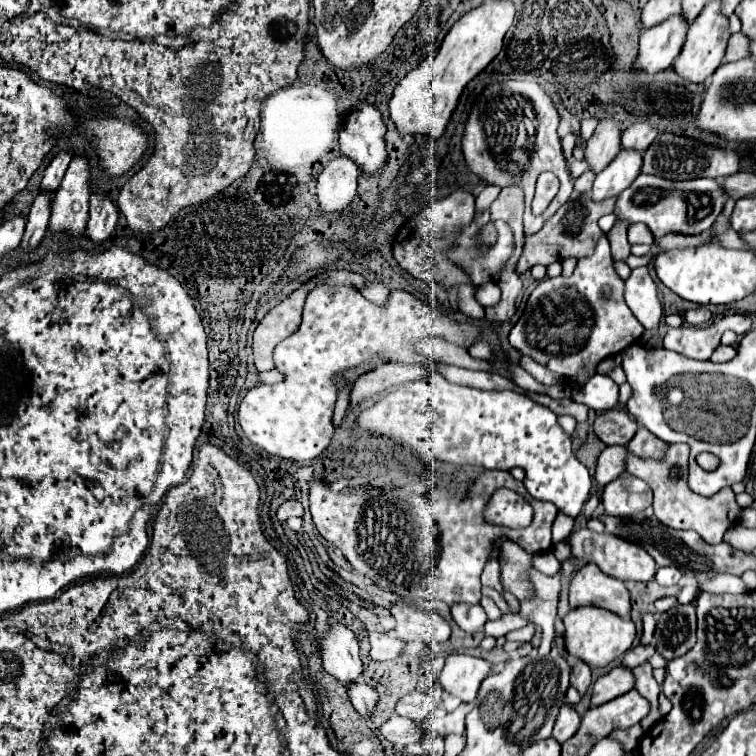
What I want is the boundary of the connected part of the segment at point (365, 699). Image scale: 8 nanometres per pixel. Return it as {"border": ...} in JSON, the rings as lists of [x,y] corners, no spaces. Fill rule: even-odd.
{"border":[[[362,681],[348,683],[346,689],[348,689],[348,697],[350,697],[354,709],[356,709],[362,717],[368,717],[368,715],[374,711],[376,701],[378,701],[376,689],[372,689],[370,685],[366,685],[366,683],[362,683]]]}

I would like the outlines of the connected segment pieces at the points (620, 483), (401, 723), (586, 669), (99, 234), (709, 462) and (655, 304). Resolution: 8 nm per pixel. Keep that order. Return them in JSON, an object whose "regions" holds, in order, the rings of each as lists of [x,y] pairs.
{"regions":[[[[624,471],[604,487],[602,505],[608,515],[628,517],[652,505],[652,489],[646,481]]],[[[392,715],[388,721],[384,721],[380,733],[394,745],[410,745],[420,741],[422,737],[422,729],[414,725],[410,719],[404,719],[400,715]]],[[[578,661],[576,667],[572,669],[570,685],[574,685],[580,691],[580,695],[584,695],[590,683],[592,683],[592,669],[590,669],[590,665],[586,665],[584,661]]],[[[92,193],[90,197],[90,219],[86,235],[94,243],[106,241],[118,223],[118,209],[106,193]]],[[[701,453],[696,458],[697,463],[706,471],[715,470],[720,463],[718,457],[711,453]]],[[[646,267],[634,269],[634,275],[630,275],[626,279],[624,299],[626,299],[628,307],[632,309],[632,313],[636,315],[636,319],[646,329],[658,327],[660,317],[662,317],[662,305],[656,297],[656,285],[654,285],[652,277],[648,275]]]]}

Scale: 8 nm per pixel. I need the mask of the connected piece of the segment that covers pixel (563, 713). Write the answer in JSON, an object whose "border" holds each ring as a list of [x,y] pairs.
{"border":[[[562,705],[556,725],[554,725],[554,731],[552,731],[552,737],[558,743],[564,743],[578,731],[578,727],[580,727],[580,715],[570,705]]]}

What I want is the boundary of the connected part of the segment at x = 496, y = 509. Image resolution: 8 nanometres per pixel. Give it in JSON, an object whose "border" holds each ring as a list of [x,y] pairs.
{"border":[[[496,491],[486,507],[486,519],[512,529],[524,528],[532,521],[532,507],[514,491]]]}

